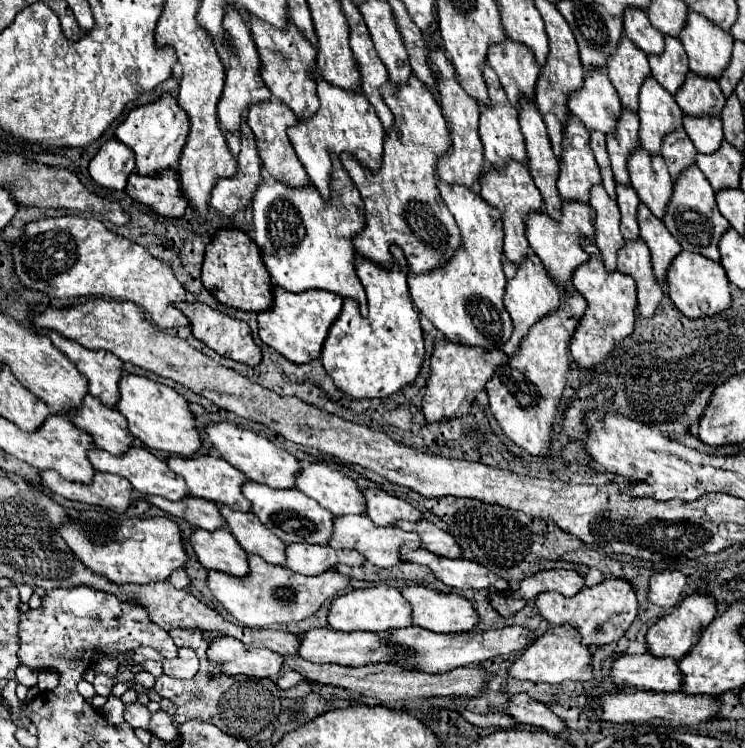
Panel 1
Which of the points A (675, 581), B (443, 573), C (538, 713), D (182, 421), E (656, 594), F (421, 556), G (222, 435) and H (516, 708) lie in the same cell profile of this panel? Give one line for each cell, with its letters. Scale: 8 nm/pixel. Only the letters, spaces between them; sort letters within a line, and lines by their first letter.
A E
B F
C H
D
G

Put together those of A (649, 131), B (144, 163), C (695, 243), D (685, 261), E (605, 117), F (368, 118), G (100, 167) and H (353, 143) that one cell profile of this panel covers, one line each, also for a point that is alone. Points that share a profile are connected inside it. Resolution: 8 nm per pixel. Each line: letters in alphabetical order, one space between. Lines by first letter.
A
B
C
D
E
F H
G

